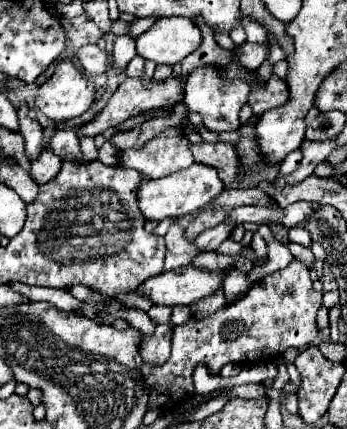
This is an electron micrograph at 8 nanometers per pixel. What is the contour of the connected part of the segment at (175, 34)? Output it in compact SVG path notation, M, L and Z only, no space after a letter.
M159 18L137 38L137 54L155 64L177 64L201 44L201 32L189 18Z

